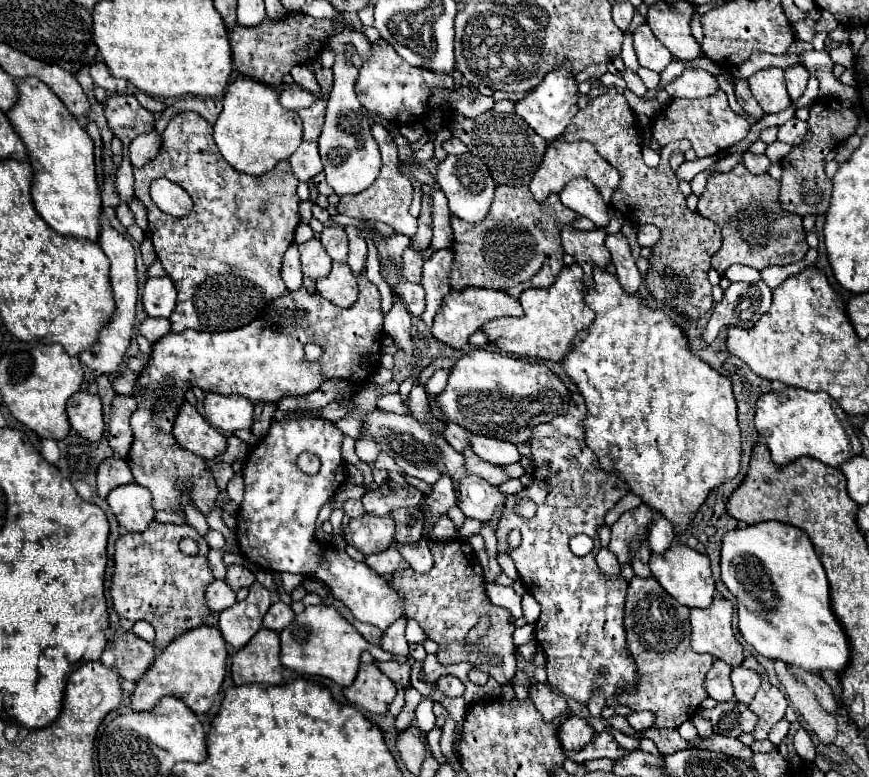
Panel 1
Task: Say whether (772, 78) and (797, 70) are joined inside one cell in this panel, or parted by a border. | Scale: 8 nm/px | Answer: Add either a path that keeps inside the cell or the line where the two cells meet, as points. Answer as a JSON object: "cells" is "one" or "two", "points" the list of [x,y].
{"cells":"two","points":[[785,70],[785,86],[788,90],[788,95],[790,96],[790,99],[793,102]]}

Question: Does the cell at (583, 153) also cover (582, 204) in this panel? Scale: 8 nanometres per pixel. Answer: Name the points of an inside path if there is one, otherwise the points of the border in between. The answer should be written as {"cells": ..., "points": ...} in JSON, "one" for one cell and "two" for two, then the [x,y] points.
{"cells":"two","points":[[559,194],[572,179],[577,178],[588,179],[598,188],[598,191]]}

